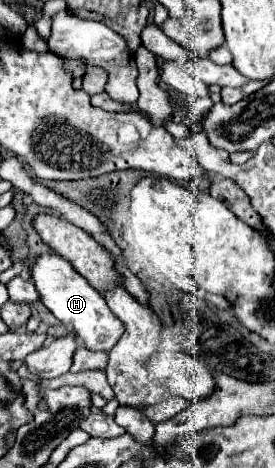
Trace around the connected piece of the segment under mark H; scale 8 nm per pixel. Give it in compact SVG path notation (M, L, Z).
M46 253L38 257L32 277L42 303L52 311L52 315L58 321L66 325L66 329L76 331L76 335L82 339L86 349L110 351L120 341L124 333L122 321L114 313L110 313L106 299L76 269L72 269L72 265L66 259L62 259L56 253Z

